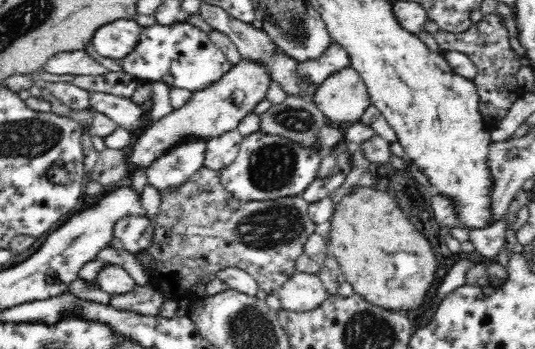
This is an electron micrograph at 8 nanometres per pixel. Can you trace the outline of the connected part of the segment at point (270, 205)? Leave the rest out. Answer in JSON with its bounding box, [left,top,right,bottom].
[109,166,316,316]

